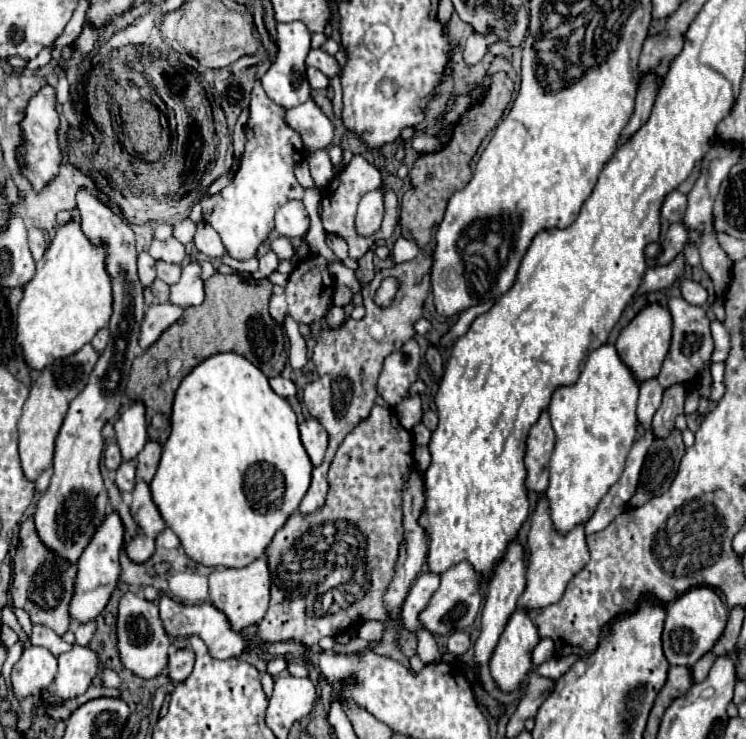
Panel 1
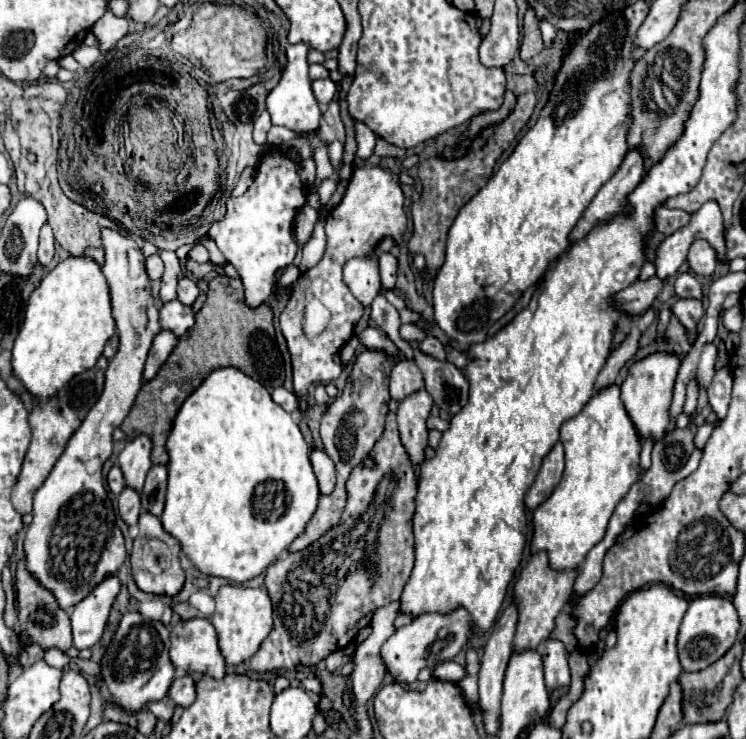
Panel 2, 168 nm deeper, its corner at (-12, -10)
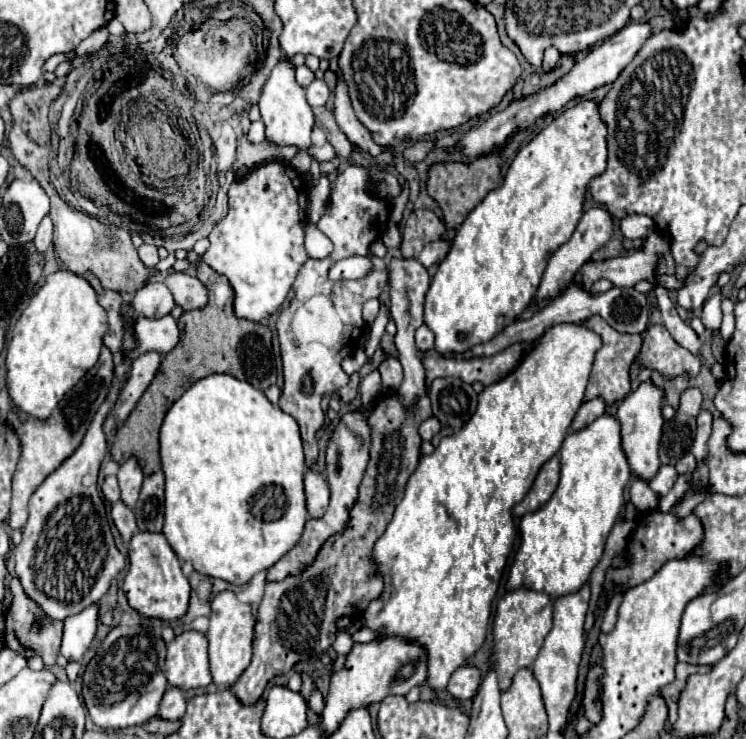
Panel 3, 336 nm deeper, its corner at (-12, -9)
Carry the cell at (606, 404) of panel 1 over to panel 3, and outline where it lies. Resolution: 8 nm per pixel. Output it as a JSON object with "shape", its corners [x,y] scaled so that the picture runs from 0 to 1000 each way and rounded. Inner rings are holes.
{"shape":[[[810,559],[802,567],[796,567],[788,578],[777,583],[764,583],[751,608],[751,627],[753,627],[751,654],[740,675],[732,683],[727,683],[718,694],[705,694],[697,705],[697,743],[684,770],[678,797],[708,794],[708,797],[729,800],[745,811],[756,802],[767,802],[777,797],[777,792],[788,786],[791,773],[807,754],[810,732],[820,719],[828,702],[828,694],[836,683],[836,659],[847,645],[839,613],[834,608],[828,567],[818,559]]]}

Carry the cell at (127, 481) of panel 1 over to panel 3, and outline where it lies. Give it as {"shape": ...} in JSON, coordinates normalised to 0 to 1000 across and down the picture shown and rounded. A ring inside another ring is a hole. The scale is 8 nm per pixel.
{"shape":[[[155,678],[150,683],[150,702],[153,702],[153,710],[158,713],[166,735],[172,735],[174,727],[180,724],[180,719],[182,719],[182,697],[180,697],[180,691],[166,678]]]}

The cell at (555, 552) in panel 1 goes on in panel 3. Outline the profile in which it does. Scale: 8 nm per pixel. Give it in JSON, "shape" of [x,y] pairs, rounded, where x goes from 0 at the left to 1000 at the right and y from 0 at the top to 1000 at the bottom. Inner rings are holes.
{"shape":[[[708,794],[686,797],[668,813],[665,835],[662,835],[660,892],[665,894],[670,932],[678,932],[684,927],[694,905],[713,900],[729,870],[729,862],[740,851],[740,835],[743,835],[743,811],[732,802],[713,800]]]}

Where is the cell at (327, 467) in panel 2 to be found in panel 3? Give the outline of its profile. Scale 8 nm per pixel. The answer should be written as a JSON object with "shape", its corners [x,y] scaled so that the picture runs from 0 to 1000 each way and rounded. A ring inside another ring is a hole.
{"shape":[[[410,635],[408,659],[410,659],[413,697],[416,700],[434,697],[434,689],[440,689],[440,678],[442,678],[442,659],[437,643],[426,640],[424,635]]]}

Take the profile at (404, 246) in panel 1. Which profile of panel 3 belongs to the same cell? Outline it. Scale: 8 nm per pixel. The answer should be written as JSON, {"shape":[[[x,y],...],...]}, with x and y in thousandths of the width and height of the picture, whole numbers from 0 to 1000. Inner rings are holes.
{"shape":[[[582,326],[582,329],[574,329],[574,332],[566,337],[566,342],[563,342],[560,353],[563,353],[568,361],[576,361],[576,359],[582,359],[582,356],[592,353],[601,337],[603,337],[603,332],[598,332],[595,326]]]}

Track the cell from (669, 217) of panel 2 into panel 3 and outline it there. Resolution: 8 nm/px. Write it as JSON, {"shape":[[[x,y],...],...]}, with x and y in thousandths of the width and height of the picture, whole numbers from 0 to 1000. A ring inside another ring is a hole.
{"shape":[[[847,291],[834,296],[834,315],[842,323],[866,323],[866,315],[874,315],[879,310],[879,302],[869,291]]]}

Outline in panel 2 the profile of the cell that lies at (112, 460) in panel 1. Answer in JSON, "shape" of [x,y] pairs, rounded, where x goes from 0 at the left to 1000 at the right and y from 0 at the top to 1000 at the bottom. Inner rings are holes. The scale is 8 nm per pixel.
{"shape":[[[153,631],[147,639],[145,639],[145,660],[147,660],[147,666],[150,668],[161,668],[164,663],[166,663],[166,644],[164,644],[164,639],[161,639],[161,633],[158,631]]]}

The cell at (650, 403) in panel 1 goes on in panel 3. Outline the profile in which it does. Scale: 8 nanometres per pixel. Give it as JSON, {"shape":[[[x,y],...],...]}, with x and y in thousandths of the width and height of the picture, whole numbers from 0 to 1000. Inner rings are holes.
{"shape":[[[858,645],[847,648],[847,654],[845,654],[845,673],[847,673],[847,681],[853,683],[853,689],[858,689],[861,694],[877,691],[882,686],[879,667],[874,667],[869,654],[863,648],[858,648]]]}

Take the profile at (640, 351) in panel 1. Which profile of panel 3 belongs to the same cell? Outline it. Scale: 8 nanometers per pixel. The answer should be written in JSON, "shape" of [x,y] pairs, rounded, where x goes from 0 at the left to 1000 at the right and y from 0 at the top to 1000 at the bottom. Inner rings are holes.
{"shape":[[[863,516],[855,521],[855,526],[845,535],[839,535],[828,545],[828,570],[834,581],[834,608],[842,618],[845,635],[853,645],[871,648],[879,643],[885,624],[882,624],[882,608],[885,608],[885,591],[887,591],[887,575],[890,575],[890,562],[887,562],[887,548],[890,548],[890,529],[874,518]]]}

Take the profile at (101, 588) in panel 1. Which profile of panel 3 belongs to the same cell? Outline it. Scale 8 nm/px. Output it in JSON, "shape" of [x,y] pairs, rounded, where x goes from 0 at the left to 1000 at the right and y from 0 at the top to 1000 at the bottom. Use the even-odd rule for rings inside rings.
{"shape":[[[131,816],[115,821],[105,832],[88,835],[86,838],[86,862],[83,862],[83,876],[80,884],[91,894],[105,894],[121,876],[126,859],[129,859],[129,846],[131,846]]]}

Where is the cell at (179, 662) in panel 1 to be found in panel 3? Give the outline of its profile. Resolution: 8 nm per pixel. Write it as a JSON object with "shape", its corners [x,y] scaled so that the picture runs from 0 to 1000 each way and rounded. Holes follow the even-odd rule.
{"shape":[[[228,930],[223,938],[220,938],[220,946],[214,951],[214,970],[220,973],[244,973],[247,965],[249,965],[249,940],[241,930]]]}

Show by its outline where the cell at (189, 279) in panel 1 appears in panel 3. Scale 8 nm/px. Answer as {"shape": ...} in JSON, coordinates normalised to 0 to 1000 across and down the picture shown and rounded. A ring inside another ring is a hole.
{"shape":[[[225,424],[214,432],[201,432],[201,429],[185,429],[180,440],[182,451],[182,472],[172,478],[174,486],[182,486],[188,478],[196,475],[212,475],[212,478],[225,478],[231,475],[239,461],[241,461],[241,445],[239,434]]]}

